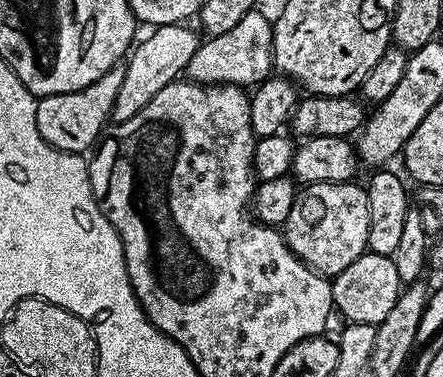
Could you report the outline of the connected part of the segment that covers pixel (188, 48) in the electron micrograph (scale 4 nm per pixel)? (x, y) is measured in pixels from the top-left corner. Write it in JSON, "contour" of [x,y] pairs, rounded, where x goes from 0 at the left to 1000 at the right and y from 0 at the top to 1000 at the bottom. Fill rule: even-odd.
{"contour":[[[422,64],[352,69],[323,114],[316,109],[293,135],[278,183],[273,233],[251,289],[253,326],[266,329],[309,308],[309,297],[318,297],[318,286],[327,286],[327,276],[336,276],[336,265],[345,265],[345,255],[363,244],[363,233],[397,215],[420,188],[427,159],[436,159],[436,138],[445,138],[454,109],[451,93],[440,93],[427,72]]]}

